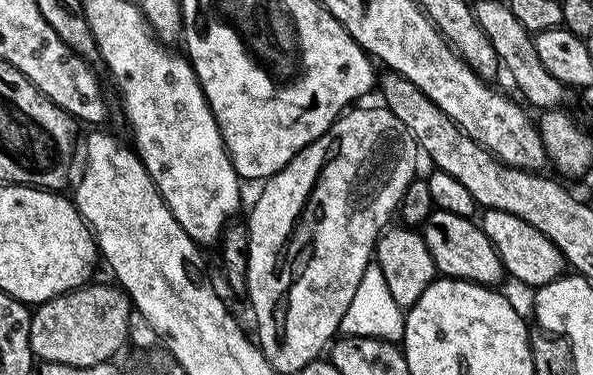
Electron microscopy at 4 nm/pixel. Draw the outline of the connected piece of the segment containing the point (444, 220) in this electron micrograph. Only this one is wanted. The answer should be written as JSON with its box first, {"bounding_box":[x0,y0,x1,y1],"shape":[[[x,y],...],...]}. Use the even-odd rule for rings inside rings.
{"bounding_box":[424,210,504,285],"shape":[[[435,210],[426,218],[424,234],[428,253],[432,253],[435,272],[447,279],[466,279],[469,283],[498,285],[504,279],[504,268],[492,241],[473,218]]]}

